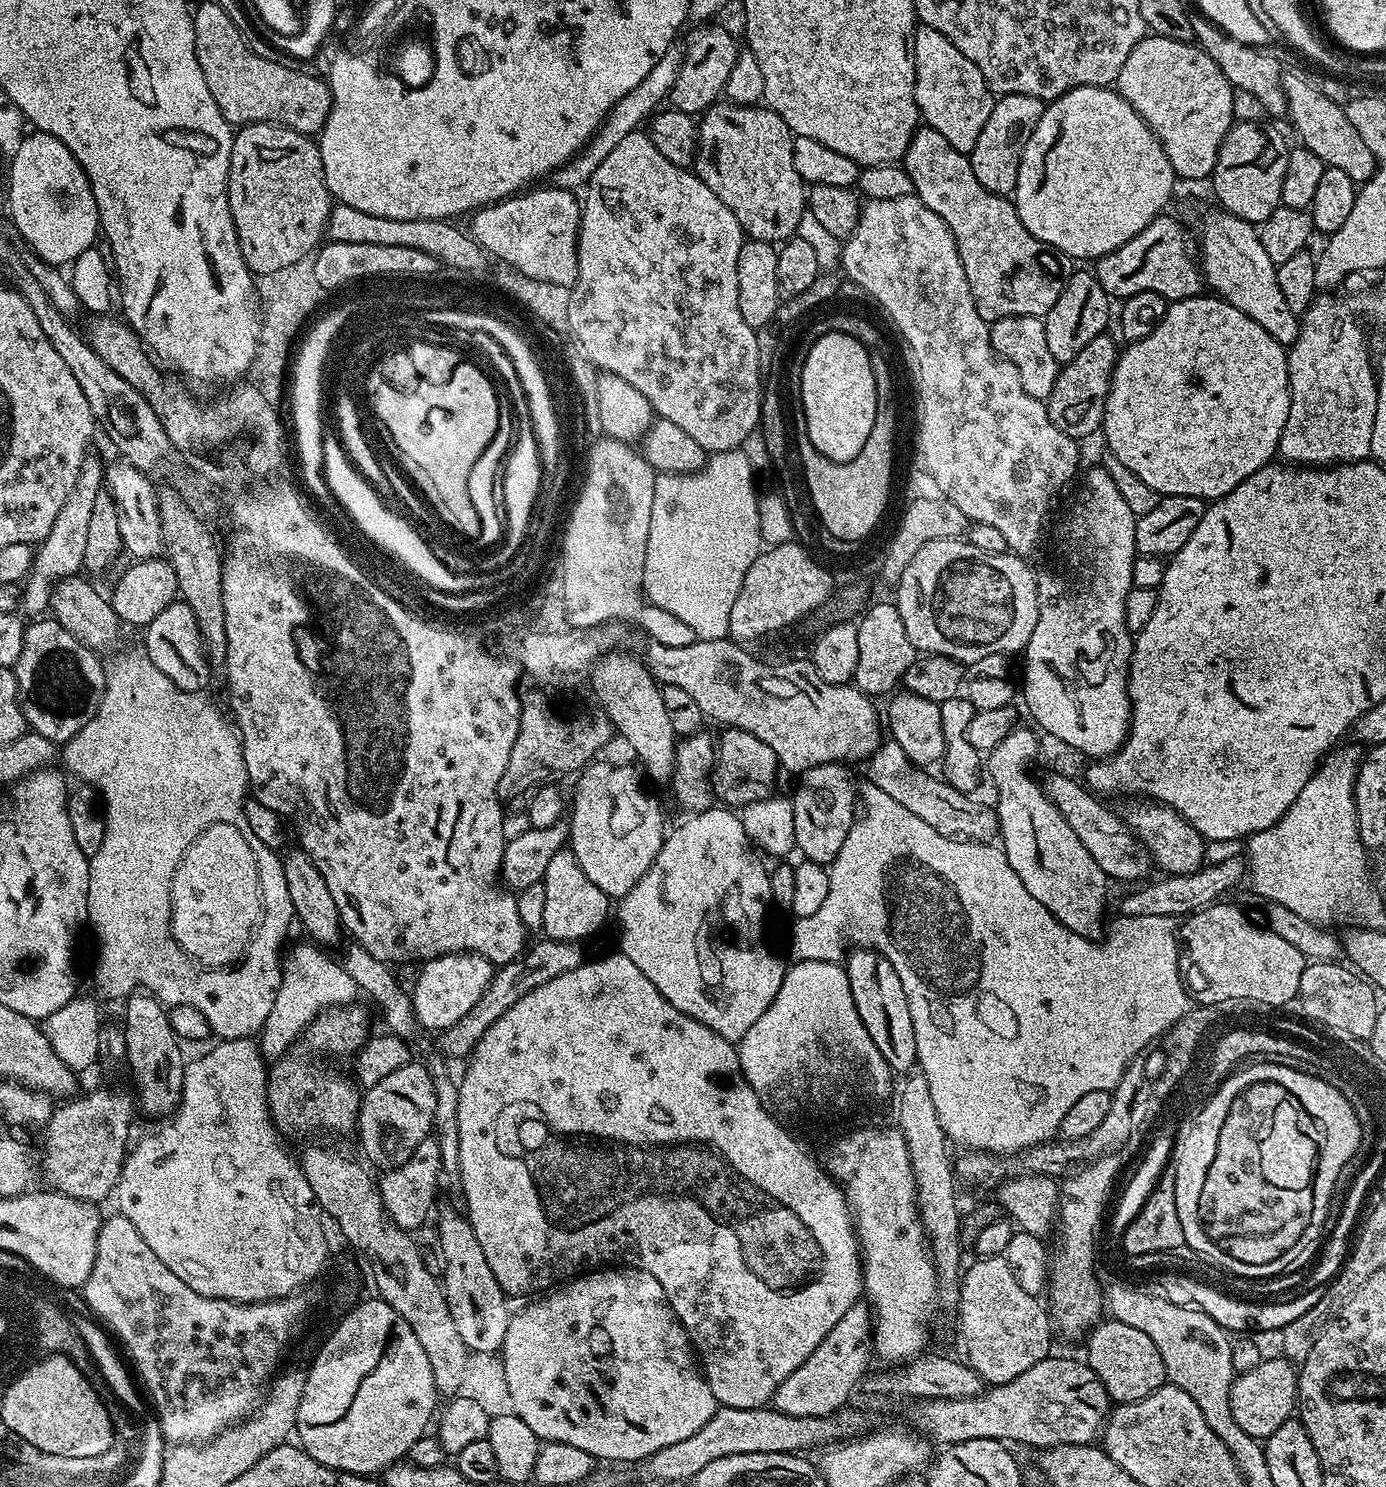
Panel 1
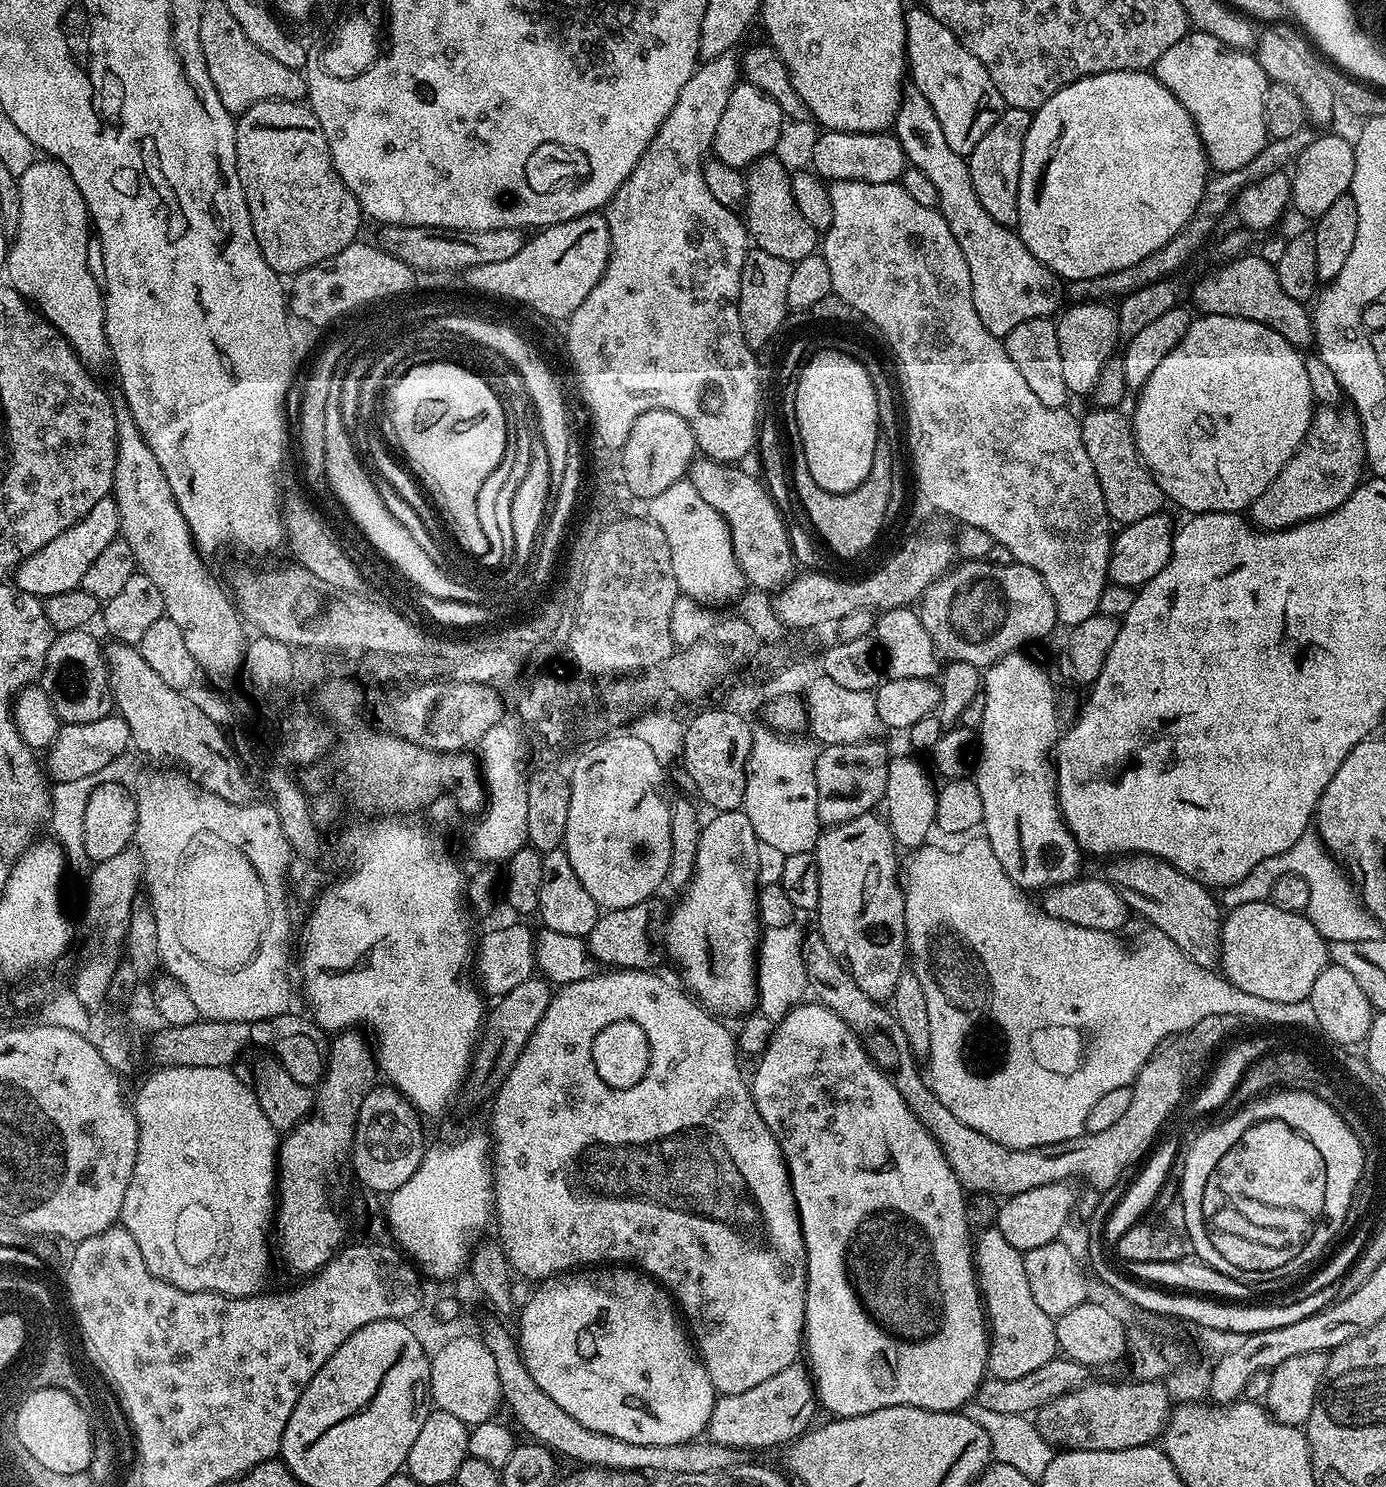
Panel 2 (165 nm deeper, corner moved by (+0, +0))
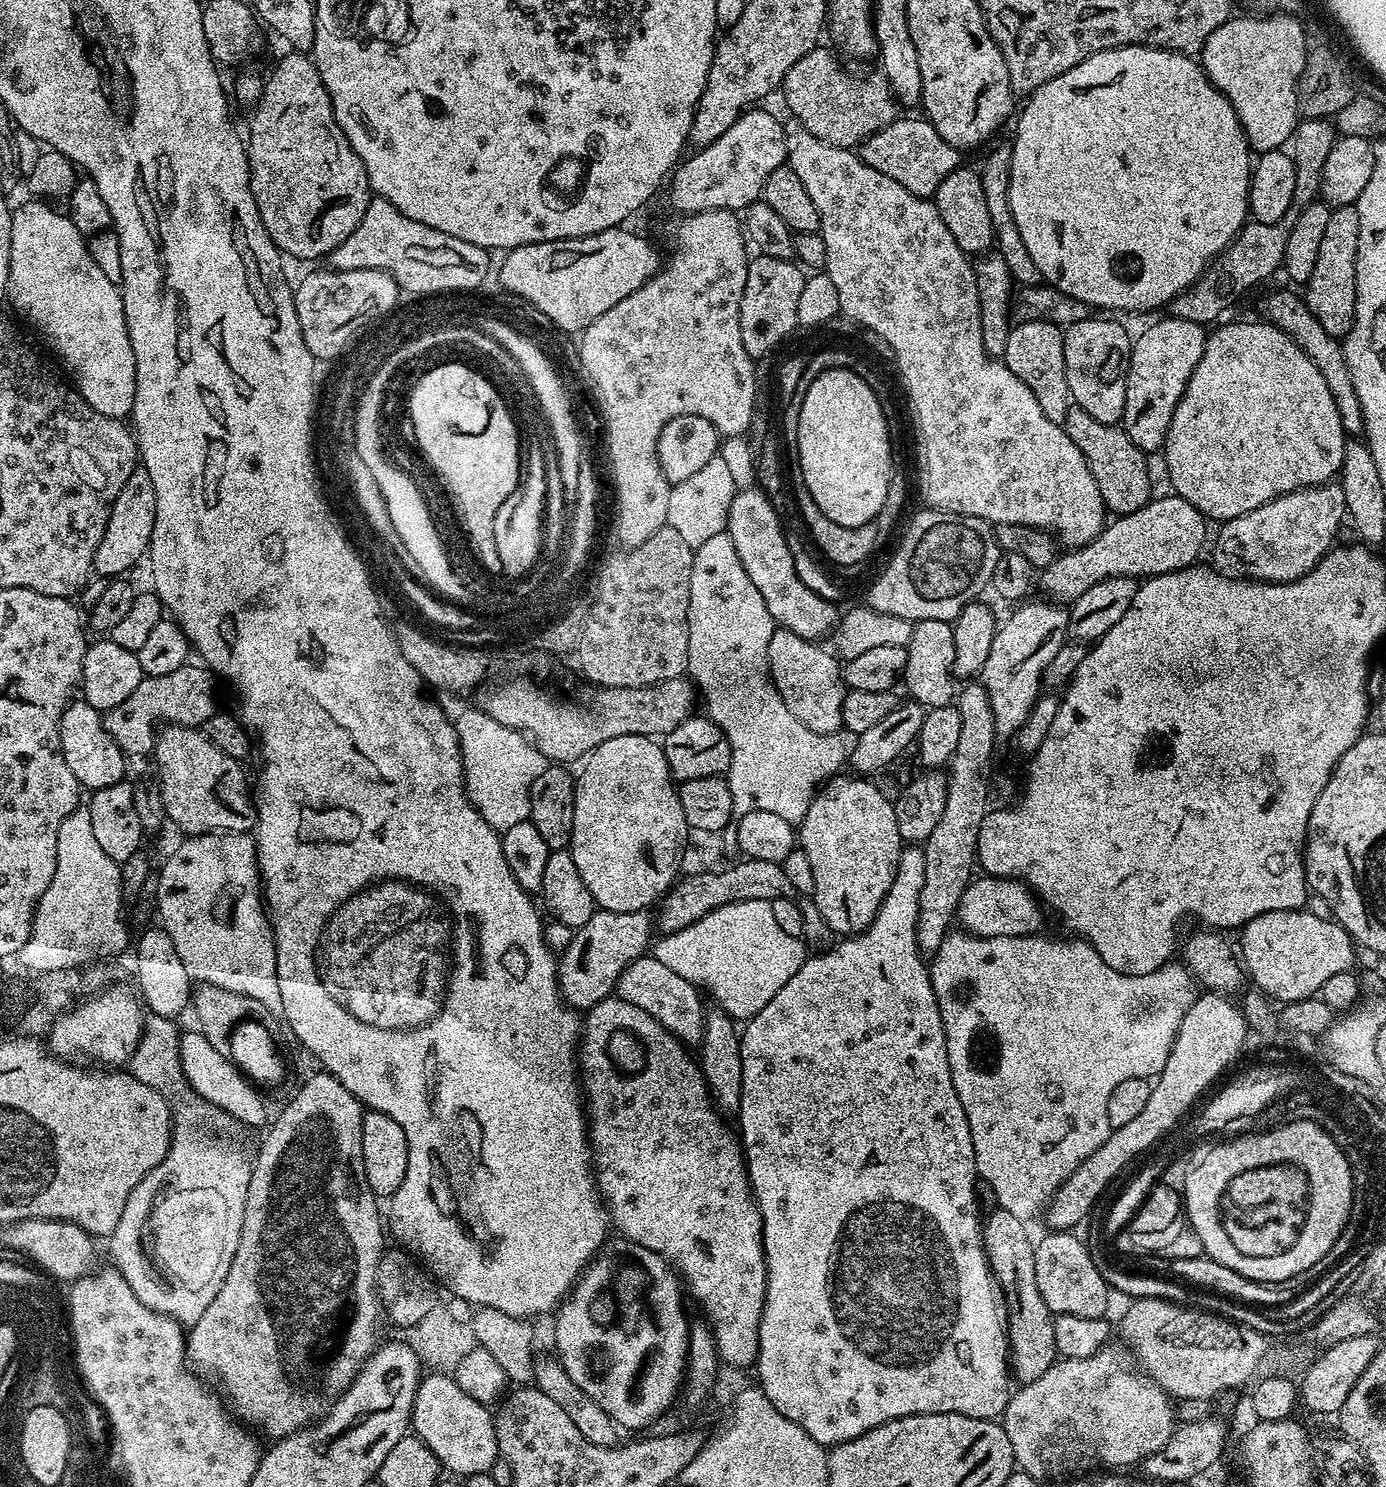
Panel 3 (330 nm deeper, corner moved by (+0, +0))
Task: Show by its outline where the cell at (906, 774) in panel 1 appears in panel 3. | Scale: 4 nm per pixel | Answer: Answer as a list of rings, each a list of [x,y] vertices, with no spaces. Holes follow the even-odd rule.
[[[777,627],[767,647],[769,676],[786,708],[802,726],[818,734],[831,736],[844,728],[844,694],[846,685],[842,664],[827,647],[804,640],[793,631]]]

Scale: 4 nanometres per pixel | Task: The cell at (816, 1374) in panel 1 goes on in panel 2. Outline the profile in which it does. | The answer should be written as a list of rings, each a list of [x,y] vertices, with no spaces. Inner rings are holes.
[[[794,1363],[786,1370],[778,1370],[774,1378],[766,1378],[766,1382],[758,1382],[758,1386],[742,1390],[742,1394],[717,1395],[706,1436],[718,1446],[741,1450],[774,1448],[778,1444],[787,1445],[803,1435],[813,1423],[815,1412],[818,1412],[818,1401],[809,1369]]]

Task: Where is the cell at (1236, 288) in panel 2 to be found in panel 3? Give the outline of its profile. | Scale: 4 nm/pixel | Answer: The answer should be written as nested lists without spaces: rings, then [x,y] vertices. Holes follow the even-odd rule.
[[[1272,292],[1268,296],[1267,323],[1280,328],[1296,345],[1304,351],[1306,358],[1322,370],[1322,378],[1326,378],[1326,386],[1334,397],[1334,406],[1338,406],[1338,418],[1342,418],[1345,433],[1352,438],[1364,435],[1364,415],[1362,406],[1358,406],[1358,398],[1354,394],[1354,386],[1350,382],[1350,370],[1346,370],[1346,358],[1339,339],[1330,337],[1322,330],[1314,314],[1310,314],[1307,304],[1299,295],[1292,292]]]

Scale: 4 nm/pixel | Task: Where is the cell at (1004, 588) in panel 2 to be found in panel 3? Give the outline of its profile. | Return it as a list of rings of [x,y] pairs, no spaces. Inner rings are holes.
[[[1175,494],[1167,495],[1157,495],[1149,500],[1146,506],[1142,506],[1142,510],[1134,510],[1134,514],[1116,516],[1113,524],[1112,521],[1105,523],[1098,538],[1091,540],[1086,547],[1068,550],[1057,555],[1056,559],[1039,573],[1038,584],[1039,587],[1040,584],[1044,587],[1043,595],[1049,601],[1061,606],[1071,606],[1075,600],[1082,598],[1082,594],[1086,594],[1086,590],[1090,590],[1090,586],[1115,576],[1147,578],[1193,567],[1199,561],[1196,559],[1204,548],[1204,535],[1207,534],[1209,525],[1206,523],[1205,516],[1197,508],[1190,506],[1186,498]]]

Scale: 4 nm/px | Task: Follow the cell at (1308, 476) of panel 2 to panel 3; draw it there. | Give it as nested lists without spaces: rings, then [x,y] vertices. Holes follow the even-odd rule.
[[[1339,483],[1314,484],[1309,488],[1287,492],[1258,506],[1258,510],[1250,510],[1250,514],[1242,514],[1221,523],[1220,533],[1216,536],[1216,549],[1210,560],[1211,567],[1218,572],[1246,580],[1258,580],[1265,584],[1291,584],[1293,580],[1305,576],[1328,553],[1333,547],[1332,539],[1335,538],[1340,523],[1345,523],[1345,520],[1344,495]]]

